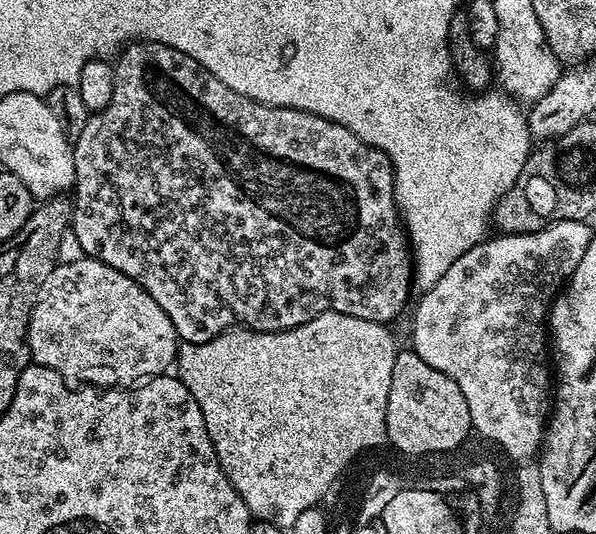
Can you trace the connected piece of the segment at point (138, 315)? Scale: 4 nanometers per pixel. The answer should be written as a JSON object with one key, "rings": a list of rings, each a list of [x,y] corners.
{"rings":[[[85,256],[78,260],[77,263],[59,263],[52,269],[52,275],[44,281],[44,287],[38,292],[36,302],[32,305],[32,315],[28,321],[28,352],[31,361],[38,366],[49,366],[52,370],[58,370],[65,375],[77,378],[80,384],[96,384],[99,378],[105,378],[105,383],[116,384],[121,378],[121,383],[128,384],[133,380],[147,380],[153,376],[159,376],[169,369],[175,363],[178,353],[178,339],[176,329],[170,320],[170,316],[166,314],[158,304],[158,300],[151,298],[140,285],[134,280],[130,280],[130,276],[126,276],[122,272],[118,272],[114,268],[110,268],[106,264],[102,264],[96,258]]]}

